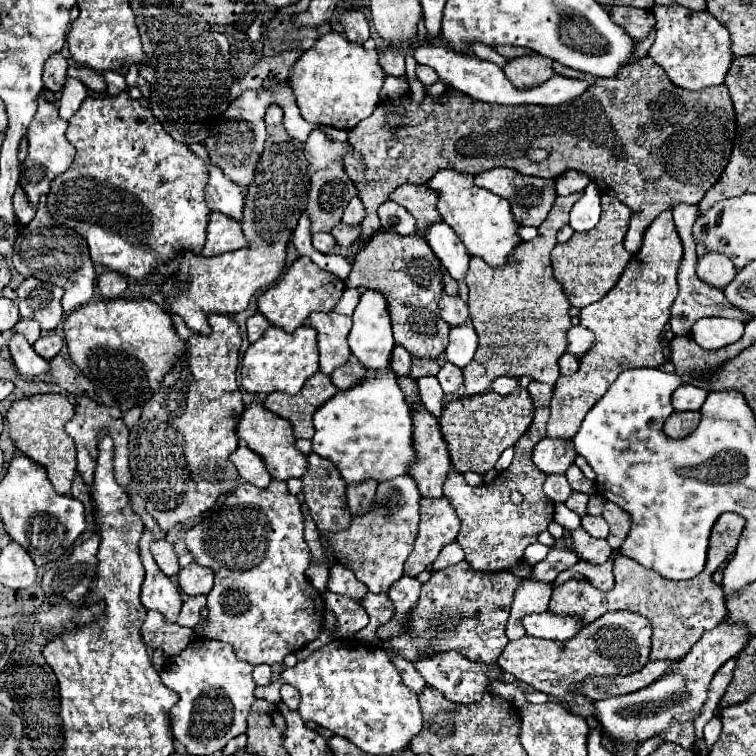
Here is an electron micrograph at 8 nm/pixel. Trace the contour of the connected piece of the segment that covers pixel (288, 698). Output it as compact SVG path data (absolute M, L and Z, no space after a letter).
M282 684L280 694L282 694L282 702L284 702L286 706L290 706L290 710L298 710L300 694L298 694L298 690L296 690L294 686L290 686L290 684Z

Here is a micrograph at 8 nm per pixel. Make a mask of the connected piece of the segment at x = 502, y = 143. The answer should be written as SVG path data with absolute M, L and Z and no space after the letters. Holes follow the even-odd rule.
M644 56L620 70L618 78L598 78L588 90L560 106L504 106L474 100L460 90L448 90L446 98L436 102L426 96L424 104L412 102L408 96L404 102L406 122L398 130L386 126L386 108L378 106L372 116L362 120L356 128L348 132L348 140L354 146L344 158L344 170L354 182L360 200L366 208L366 218L362 222L362 240L380 228L378 206L388 200L388 194L400 184L426 184L438 170L454 168L466 174L480 174L490 168L506 166L528 176L558 178L568 170L584 172L602 194L614 196L632 210L632 220L624 246L630 254L636 254L642 244L642 234L650 222L662 212L670 210L674 204L698 204L708 188L712 188L722 176L734 136L736 136L736 114L730 100L730 92L724 84L704 88L698 92L684 90L676 86L666 72L650 58ZM530 148L544 148L548 158L542 162L532 162L528 158Z

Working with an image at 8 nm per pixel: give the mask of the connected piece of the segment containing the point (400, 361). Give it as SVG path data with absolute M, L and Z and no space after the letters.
M396 346L392 350L392 358L390 358L390 366L398 376L406 376L410 372L412 366L412 356L408 354L408 350L404 350L402 346Z

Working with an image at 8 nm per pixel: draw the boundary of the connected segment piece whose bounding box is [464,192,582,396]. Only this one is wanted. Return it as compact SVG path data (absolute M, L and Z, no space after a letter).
M572 194L572 196L558 196L548 218L540 224L538 236L530 242L522 242L518 246L518 254L514 254L514 262L510 266L504 266L502 270L490 270L480 258L470 258L470 268L466 274L466 284L470 288L470 320L474 324L474 330L478 332L478 350L468 366L464 366L464 388L466 396L482 394L488 392L492 382L500 376L514 376L522 378L528 376L532 380L544 382L554 386L556 380L560 378L560 368L558 368L558 358L566 352L568 348L568 338L566 330L570 330L572 322L568 316L568 300L562 292L562 286L554 280L552 276L552 266L550 266L550 252L556 246L556 232L568 224L568 212L570 208L580 200L582 194Z

